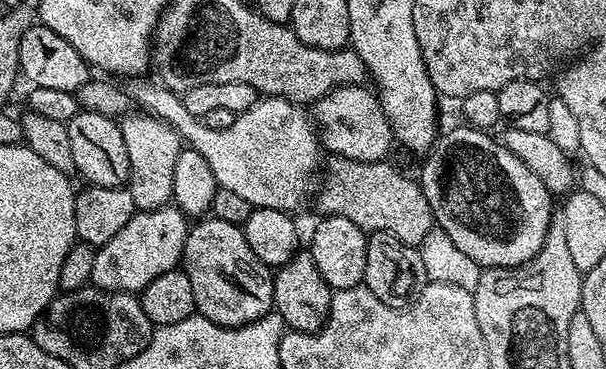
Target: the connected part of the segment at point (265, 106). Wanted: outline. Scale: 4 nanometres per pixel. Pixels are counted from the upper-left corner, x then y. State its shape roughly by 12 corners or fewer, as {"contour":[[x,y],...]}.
{"contour":[[124,89],[251,208],[311,198],[320,136],[297,103],[262,97],[208,129],[182,95]]}

